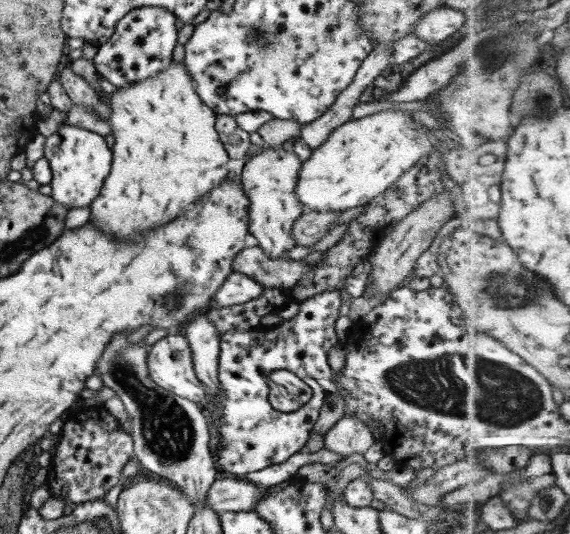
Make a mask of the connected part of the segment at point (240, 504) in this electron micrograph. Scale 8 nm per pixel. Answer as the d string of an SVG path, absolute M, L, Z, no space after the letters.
M221 474L212 481L203 505L210 507L216 514L252 511L265 489L262 485Z

